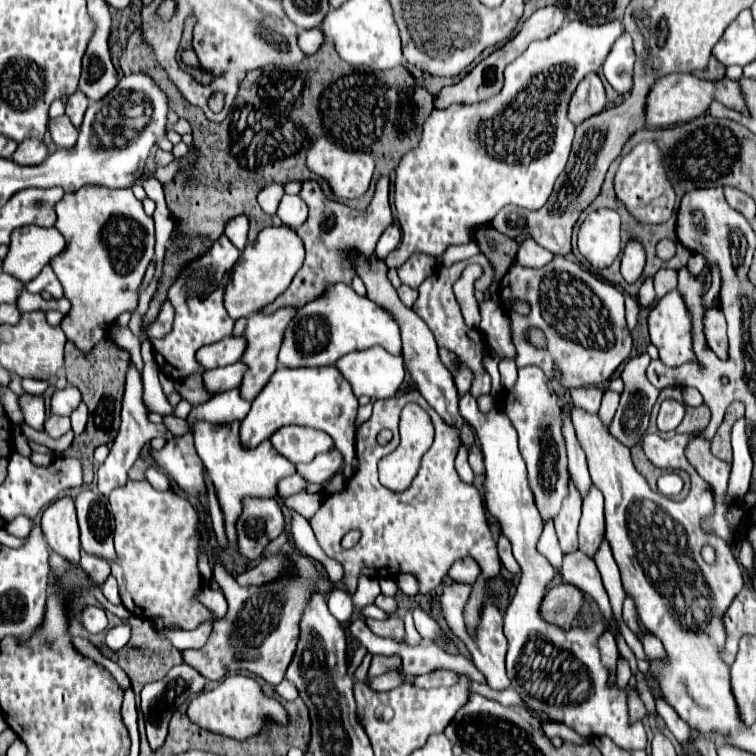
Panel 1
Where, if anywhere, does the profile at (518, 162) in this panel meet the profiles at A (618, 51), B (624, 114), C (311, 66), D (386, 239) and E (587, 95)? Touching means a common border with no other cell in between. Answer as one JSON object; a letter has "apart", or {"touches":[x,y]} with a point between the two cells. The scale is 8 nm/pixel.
{"A":{"touches":[610,50]},"B":{"touches":[552,188]},"C":{"touches":[418,142]},"D":{"touches":[398,242]},"E":{"touches":[573,93]}}

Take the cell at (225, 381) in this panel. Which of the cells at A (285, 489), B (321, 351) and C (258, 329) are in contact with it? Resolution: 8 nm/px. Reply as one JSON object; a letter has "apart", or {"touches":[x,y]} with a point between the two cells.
{"A":"apart","B":"apart","C":{"touches":[243,373]}}

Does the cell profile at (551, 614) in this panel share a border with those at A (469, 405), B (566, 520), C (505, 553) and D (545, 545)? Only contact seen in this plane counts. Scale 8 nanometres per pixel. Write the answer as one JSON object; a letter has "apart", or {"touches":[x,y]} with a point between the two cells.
{"A":{"touches":[548,622]},"B":"apart","C":"apart","D":"apart"}

